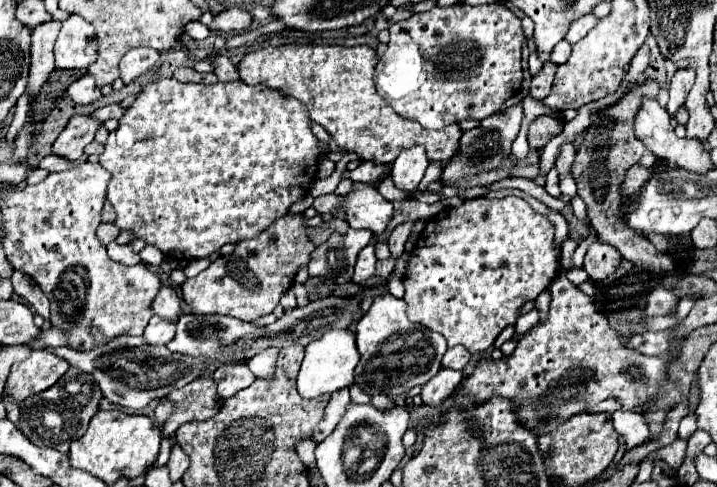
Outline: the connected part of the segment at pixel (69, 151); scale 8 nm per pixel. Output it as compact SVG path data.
M73 116L65 130L59 134L59 138L53 144L53 154L67 158L69 162L75 162L81 158L83 148L93 142L95 130L99 128L99 122L95 122L89 116Z

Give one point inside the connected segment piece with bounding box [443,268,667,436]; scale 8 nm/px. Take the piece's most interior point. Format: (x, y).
(573, 361)

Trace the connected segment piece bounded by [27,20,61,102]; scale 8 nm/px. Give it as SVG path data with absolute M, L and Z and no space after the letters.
M47 22L33 30L31 34L31 66L27 76L27 92L31 96L31 102L35 100L35 94L41 90L49 74L55 70L55 58L53 58L53 44L57 40L61 22Z

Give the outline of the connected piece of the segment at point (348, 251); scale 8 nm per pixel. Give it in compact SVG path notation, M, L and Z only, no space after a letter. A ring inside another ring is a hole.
M347 230L347 234L331 234L327 242L317 246L309 260L309 276L331 278L335 284L347 284L353 276L357 254L371 242L369 230Z

